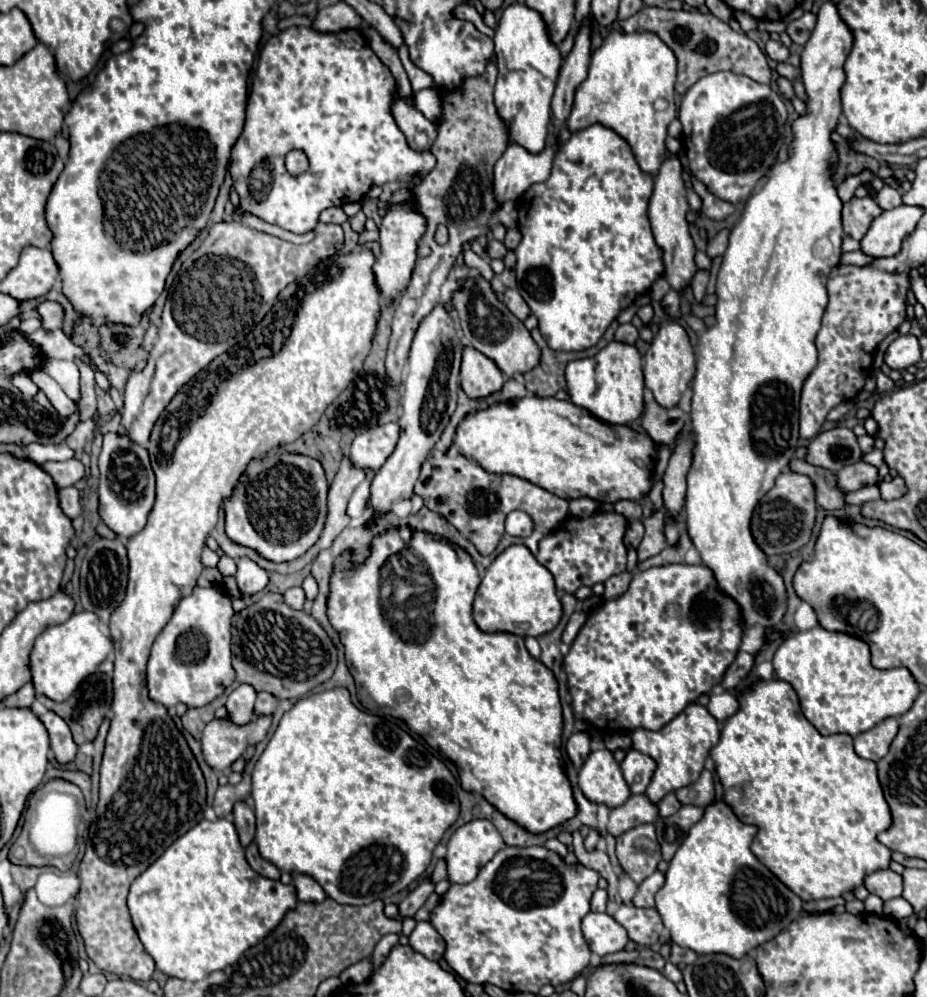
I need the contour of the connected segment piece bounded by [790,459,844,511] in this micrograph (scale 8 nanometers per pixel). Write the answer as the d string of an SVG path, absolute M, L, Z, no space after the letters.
M792 459L790 469L794 473L802 473L802 475L812 479L814 493L816 493L816 503L820 507L824 507L826 511L834 511L834 509L844 505L844 493L840 489L836 489L836 477L834 477L832 471L828 471L824 467L810 465L804 459Z

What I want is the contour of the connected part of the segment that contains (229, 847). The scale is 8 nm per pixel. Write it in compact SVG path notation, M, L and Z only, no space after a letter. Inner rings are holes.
M230 819L200 821L186 835L176 839L130 887L128 911L144 951L154 959L156 969L168 977L202 981L214 971L236 963L240 955L272 933L284 915L298 903L294 885L266 879L246 863L236 827Z

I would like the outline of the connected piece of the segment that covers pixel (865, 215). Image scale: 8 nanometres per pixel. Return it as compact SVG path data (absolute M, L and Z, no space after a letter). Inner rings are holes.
M864 197L864 199L852 199L848 203L844 203L844 211L842 211L842 225L844 225L844 233L858 239L864 237L868 225L882 213L882 209L876 205L874 199Z

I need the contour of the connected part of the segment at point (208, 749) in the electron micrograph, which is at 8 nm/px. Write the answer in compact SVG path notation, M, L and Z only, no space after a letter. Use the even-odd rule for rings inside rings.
M230 717L212 719L202 731L202 751L206 763L216 769L228 769L248 747L265 739L271 726L271 717L254 717L246 725L236 725Z

